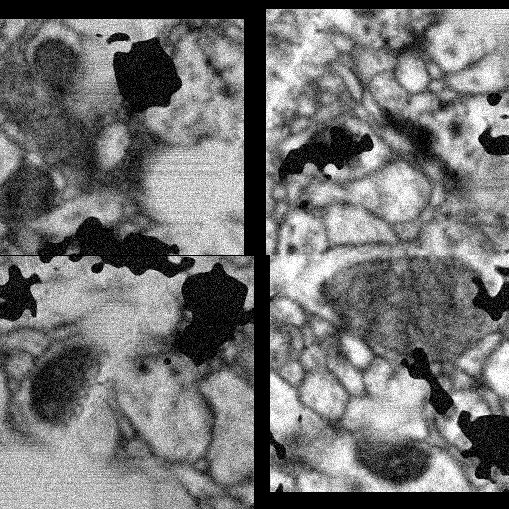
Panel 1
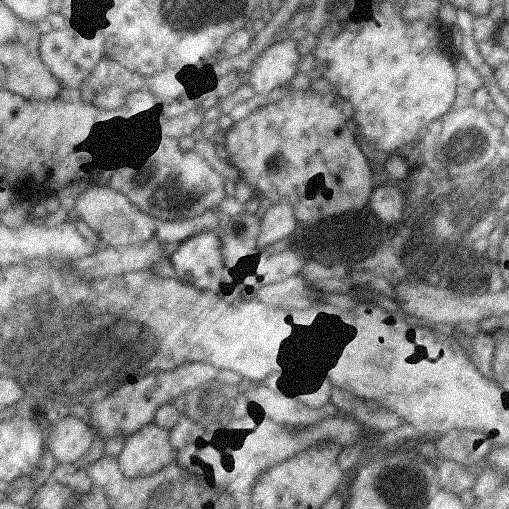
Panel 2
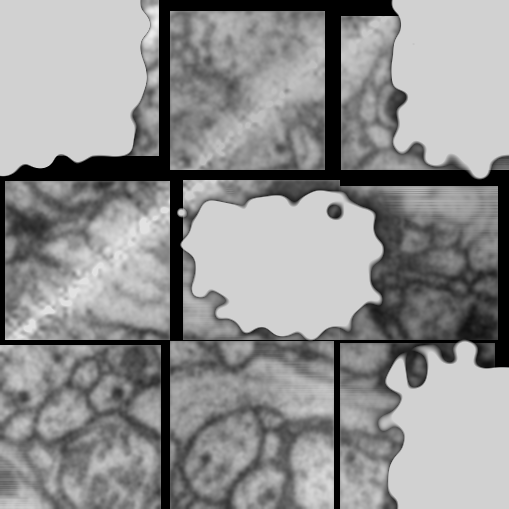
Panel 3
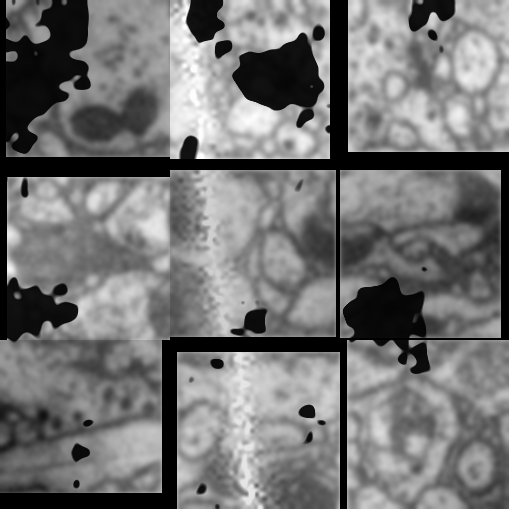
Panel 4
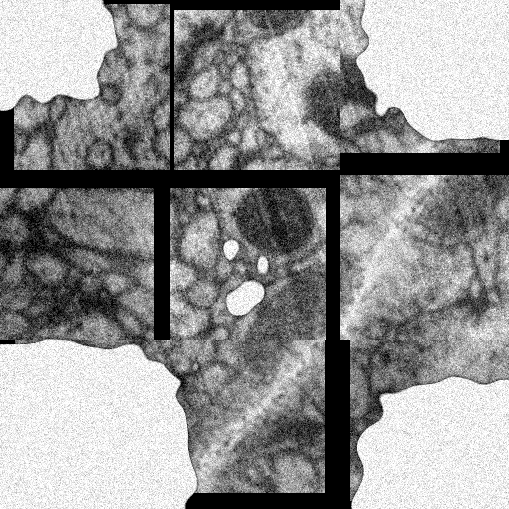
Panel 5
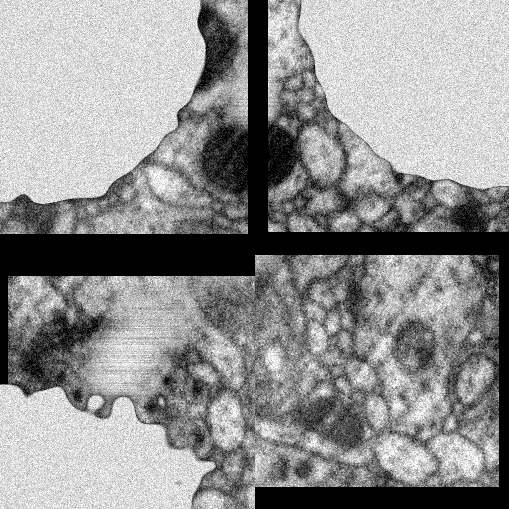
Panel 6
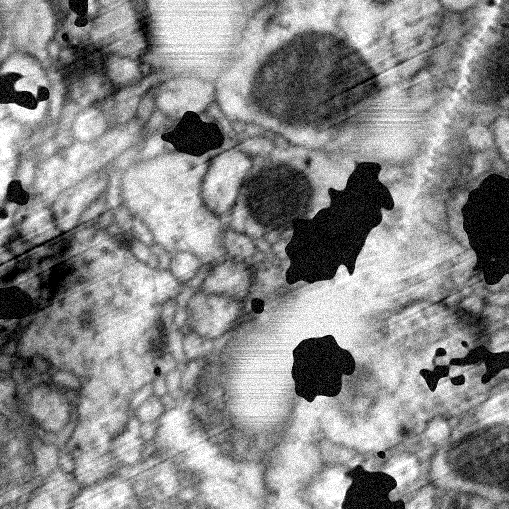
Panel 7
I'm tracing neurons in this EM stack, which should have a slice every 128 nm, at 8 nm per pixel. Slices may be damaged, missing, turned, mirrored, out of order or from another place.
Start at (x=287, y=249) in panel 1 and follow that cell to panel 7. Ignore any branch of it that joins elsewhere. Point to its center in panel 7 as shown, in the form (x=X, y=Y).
(x=228, y=171)

